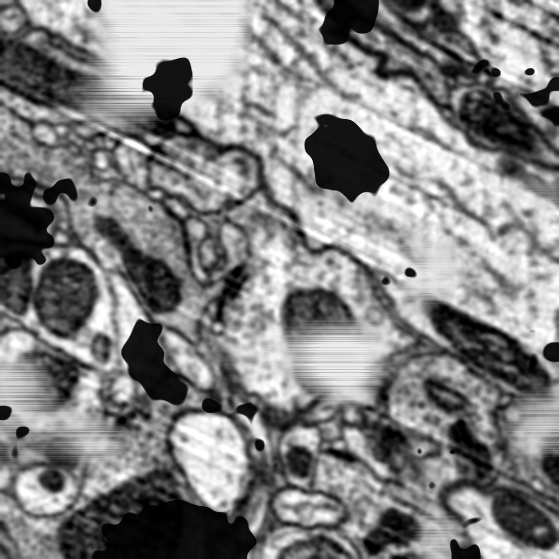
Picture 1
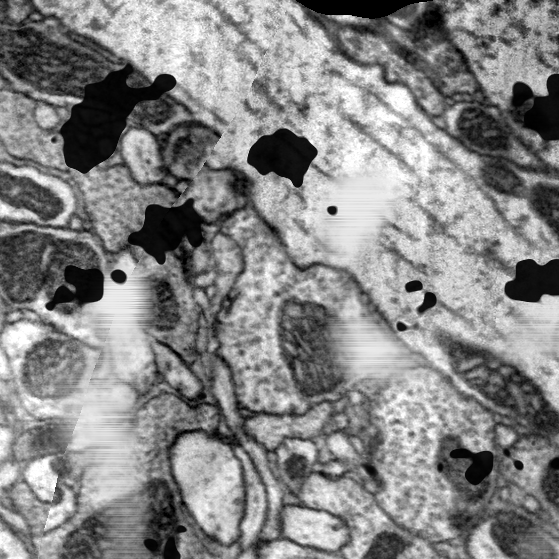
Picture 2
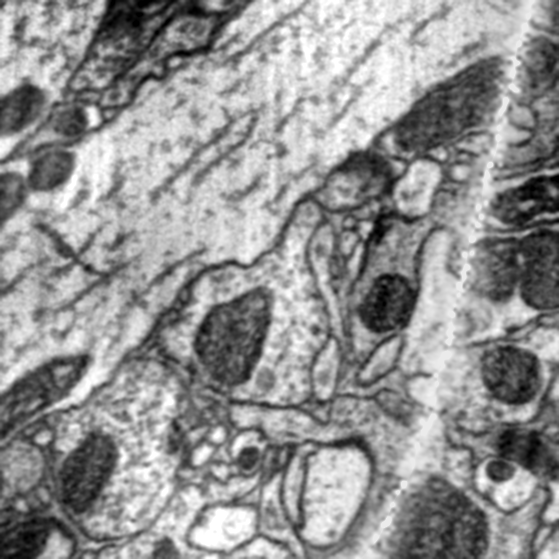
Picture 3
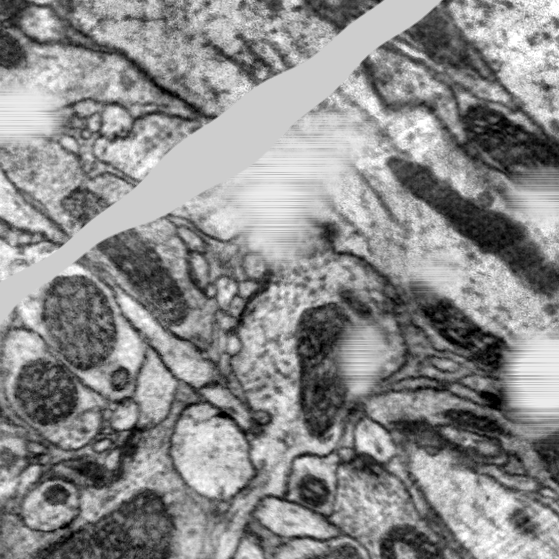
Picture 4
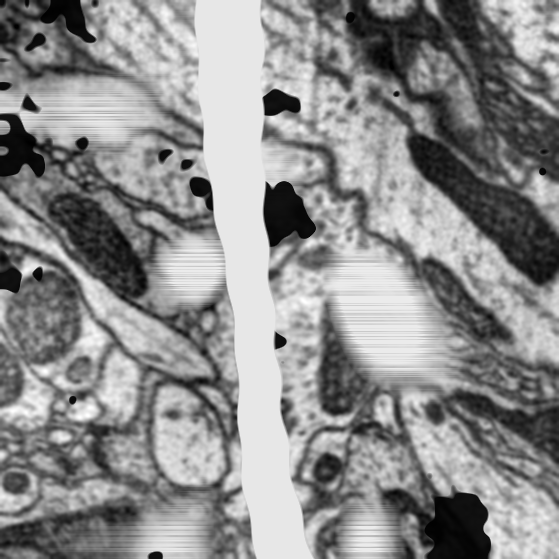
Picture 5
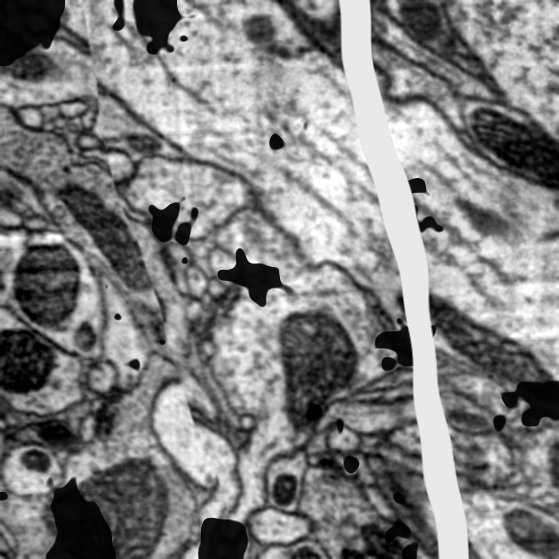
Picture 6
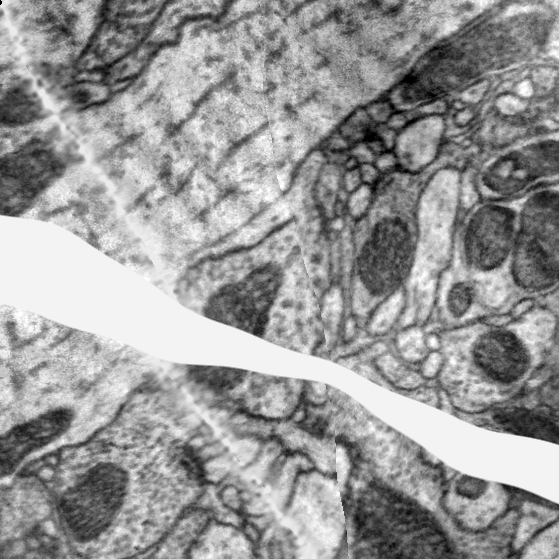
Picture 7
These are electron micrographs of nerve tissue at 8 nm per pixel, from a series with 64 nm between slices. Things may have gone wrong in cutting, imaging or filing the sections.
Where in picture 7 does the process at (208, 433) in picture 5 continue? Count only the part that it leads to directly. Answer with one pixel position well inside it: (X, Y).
(321, 512)

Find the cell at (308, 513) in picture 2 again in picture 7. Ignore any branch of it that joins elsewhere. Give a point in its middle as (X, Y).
(223, 549)

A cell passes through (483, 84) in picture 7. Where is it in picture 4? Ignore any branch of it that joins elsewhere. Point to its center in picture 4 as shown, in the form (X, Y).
(88, 107)

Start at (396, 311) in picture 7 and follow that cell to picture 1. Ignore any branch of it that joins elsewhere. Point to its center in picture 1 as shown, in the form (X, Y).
(192, 367)

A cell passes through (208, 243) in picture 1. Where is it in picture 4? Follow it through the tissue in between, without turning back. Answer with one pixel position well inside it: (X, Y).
(226, 288)

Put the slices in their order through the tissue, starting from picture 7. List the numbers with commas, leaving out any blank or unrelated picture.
7, 3, 2, 1, 6, 4, 5

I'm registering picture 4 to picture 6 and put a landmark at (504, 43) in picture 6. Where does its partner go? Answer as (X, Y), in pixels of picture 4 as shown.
(512, 43)

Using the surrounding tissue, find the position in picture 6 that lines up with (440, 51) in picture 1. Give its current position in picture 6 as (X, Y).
(452, 70)

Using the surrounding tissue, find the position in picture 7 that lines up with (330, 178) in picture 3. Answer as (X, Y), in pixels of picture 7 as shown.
(333, 129)

